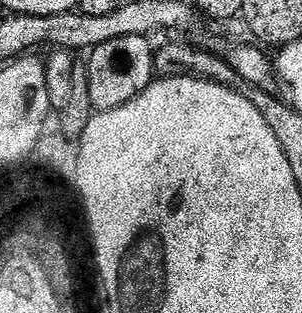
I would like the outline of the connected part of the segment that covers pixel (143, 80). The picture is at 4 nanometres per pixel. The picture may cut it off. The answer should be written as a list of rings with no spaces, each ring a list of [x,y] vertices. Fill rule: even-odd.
[[[122,36],[99,45],[90,54],[89,103],[96,112],[115,110],[135,97],[139,97],[155,79],[156,52],[148,36]]]

